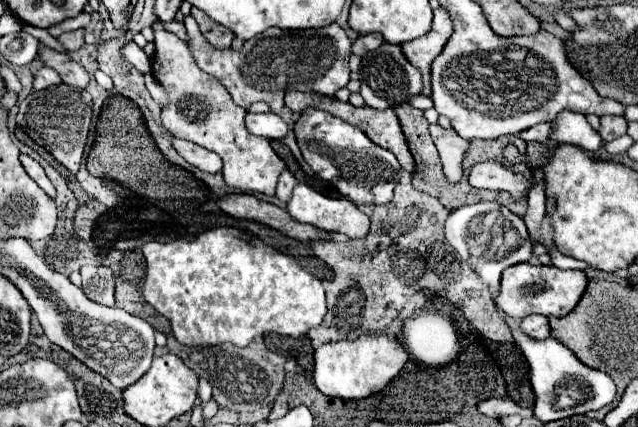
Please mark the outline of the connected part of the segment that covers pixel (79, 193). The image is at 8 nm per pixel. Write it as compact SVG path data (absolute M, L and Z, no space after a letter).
M35 149L47 163L51 163L51 167L55 167L65 179L67 179L67 183L69 183L69 187L71 189L75 189L73 193L75 193L75 197L77 197L77 201L79 201L79 209L77 209L77 213L75 213L75 231L77 231L77 235L81 237L81 239L91 239L91 233L93 233L93 225L95 225L95 221L107 211L107 207L105 205L101 205L99 201L95 201L95 199L89 199L89 195L83 191L83 187L77 183L77 179L75 179L75 175L69 171L69 169L65 169L61 163L55 163L55 159L51 159L51 153L47 153L45 149Z

